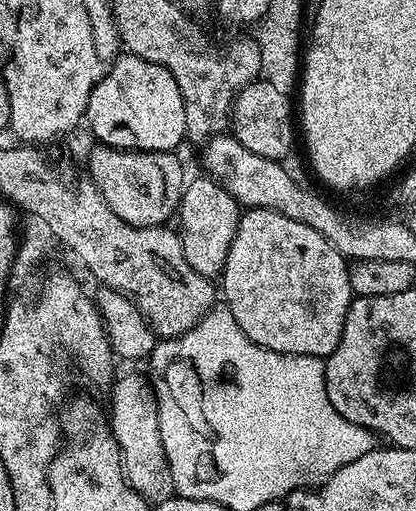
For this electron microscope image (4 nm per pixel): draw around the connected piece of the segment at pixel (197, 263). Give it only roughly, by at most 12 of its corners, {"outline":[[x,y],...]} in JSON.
{"outline":[[213,178],[186,185],[183,256],[216,279],[243,213]]}

